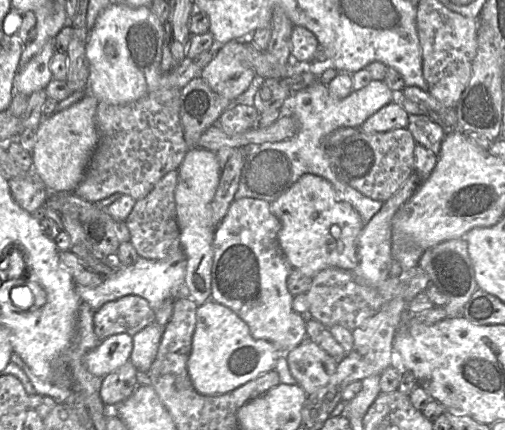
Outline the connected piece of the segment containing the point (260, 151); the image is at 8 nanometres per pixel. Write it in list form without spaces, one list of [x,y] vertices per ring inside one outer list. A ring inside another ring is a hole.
[[[319,80],[291,93],[280,108],[280,117],[293,117],[296,120],[298,125],[296,134],[280,142],[240,147],[246,153],[246,160],[234,200],[248,197],[272,203],[302,175],[308,173],[328,181],[338,197],[349,203],[358,212],[363,222],[367,223],[381,209],[383,202],[365,196],[336,176],[326,155],[323,139],[341,127],[359,128],[371,115],[389,104],[392,101],[392,95],[393,91],[379,80],[371,80],[364,88],[353,90],[347,97],[339,100],[333,98],[329,94],[327,85]]]

